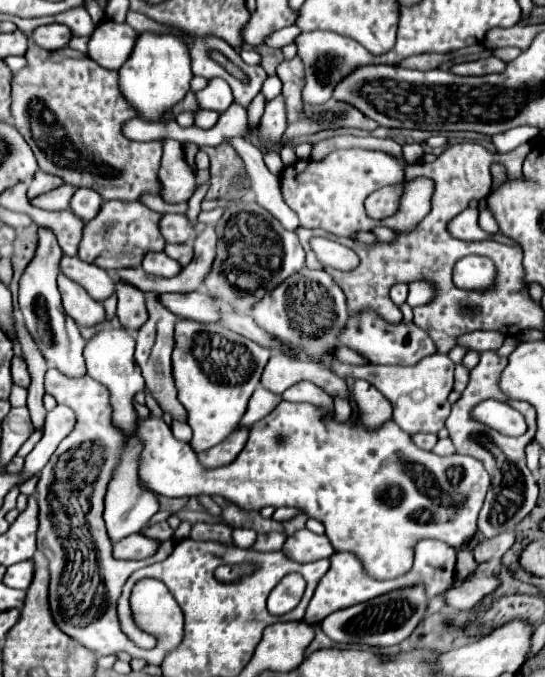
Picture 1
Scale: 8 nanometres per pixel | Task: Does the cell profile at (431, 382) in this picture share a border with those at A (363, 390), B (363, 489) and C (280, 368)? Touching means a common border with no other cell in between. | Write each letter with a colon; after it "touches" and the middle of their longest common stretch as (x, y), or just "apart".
A: touches (380, 392)
B: touches (401, 428)
C: touches (329, 369)

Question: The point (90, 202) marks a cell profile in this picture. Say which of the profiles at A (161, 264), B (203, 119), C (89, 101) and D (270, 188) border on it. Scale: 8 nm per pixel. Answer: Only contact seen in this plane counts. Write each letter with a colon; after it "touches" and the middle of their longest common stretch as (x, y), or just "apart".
A: apart
B: apart
C: touches (93, 189)
D: apart

